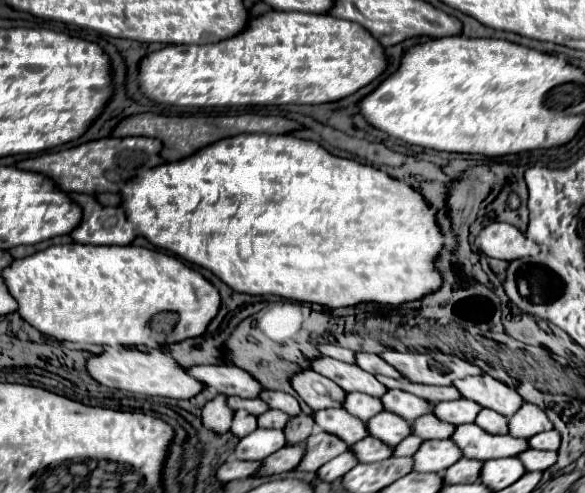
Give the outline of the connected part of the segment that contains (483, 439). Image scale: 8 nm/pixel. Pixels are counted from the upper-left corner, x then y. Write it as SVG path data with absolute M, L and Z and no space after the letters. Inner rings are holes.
M461 424L451 434L451 440L459 446L463 452L463 458L473 460L489 460L489 458L503 458L503 456L515 456L523 450L527 450L527 440L515 440L505 436L493 436L485 434L475 424Z

